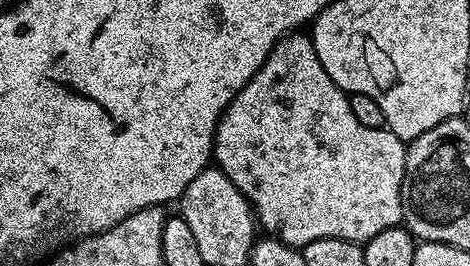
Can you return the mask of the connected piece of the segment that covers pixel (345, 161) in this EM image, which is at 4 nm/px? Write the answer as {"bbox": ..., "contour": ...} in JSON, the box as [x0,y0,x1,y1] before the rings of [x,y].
{"bbox":[212,32,406,248],"contour":[[[294,32],[285,35],[273,45],[267,60],[259,68],[259,72],[255,72],[255,76],[247,80],[245,87],[235,96],[235,100],[231,100],[231,104],[223,112],[213,137],[212,161],[216,169],[222,170],[231,180],[231,184],[235,184],[239,192],[243,192],[243,196],[253,208],[256,221],[260,225],[262,222],[269,229],[266,231],[280,242],[285,242],[294,248],[304,248],[307,244],[311,244],[311,240],[323,240],[324,238],[338,238],[364,244],[370,238],[379,236],[379,232],[392,226],[402,225],[405,216],[401,207],[405,148],[406,143],[387,128],[367,128],[359,124],[359,120],[355,120],[355,112],[351,112],[349,95],[337,87],[335,80],[327,76],[323,64],[319,64],[319,56],[315,56],[312,37],[305,32]]]}

